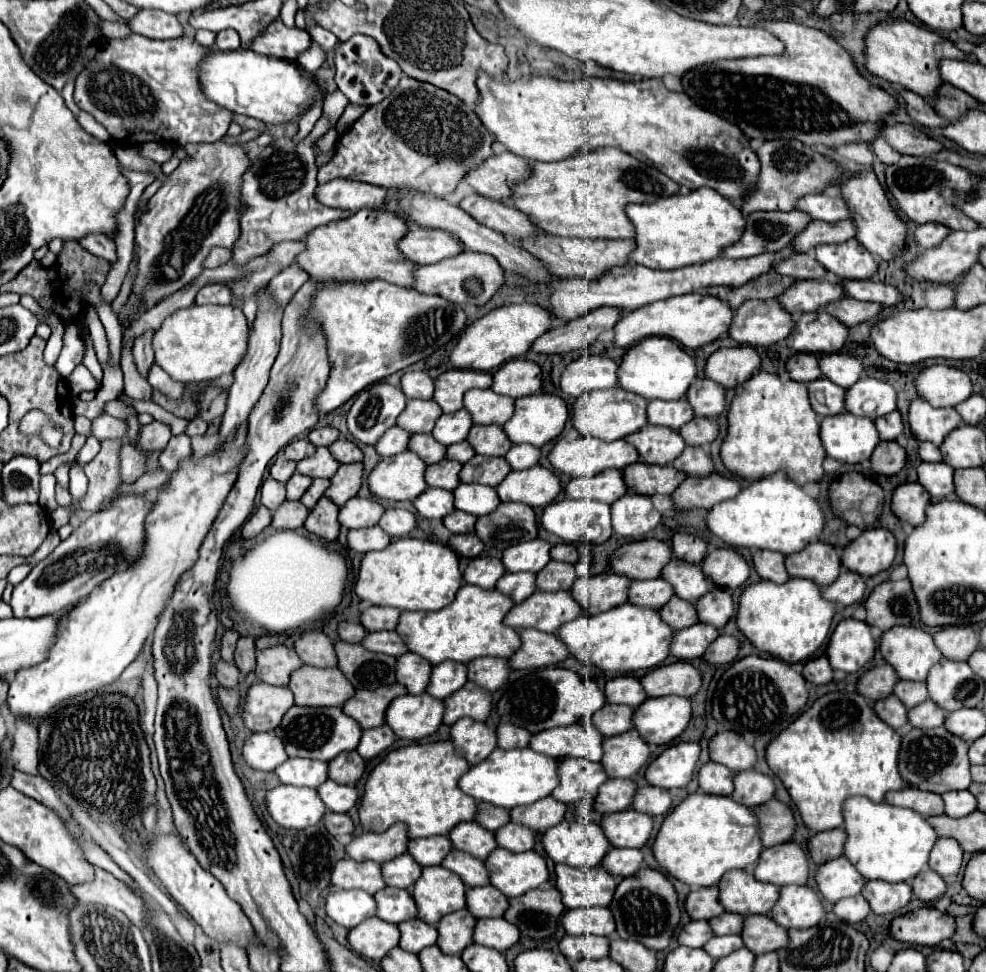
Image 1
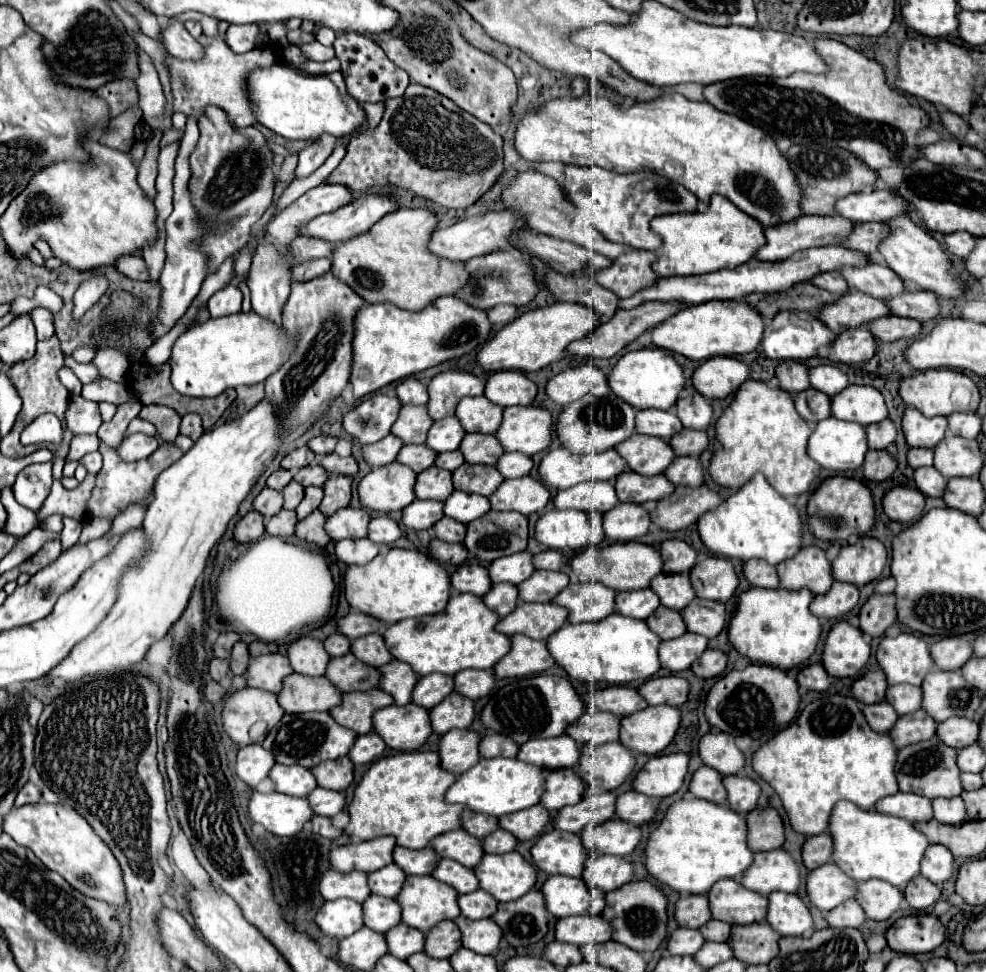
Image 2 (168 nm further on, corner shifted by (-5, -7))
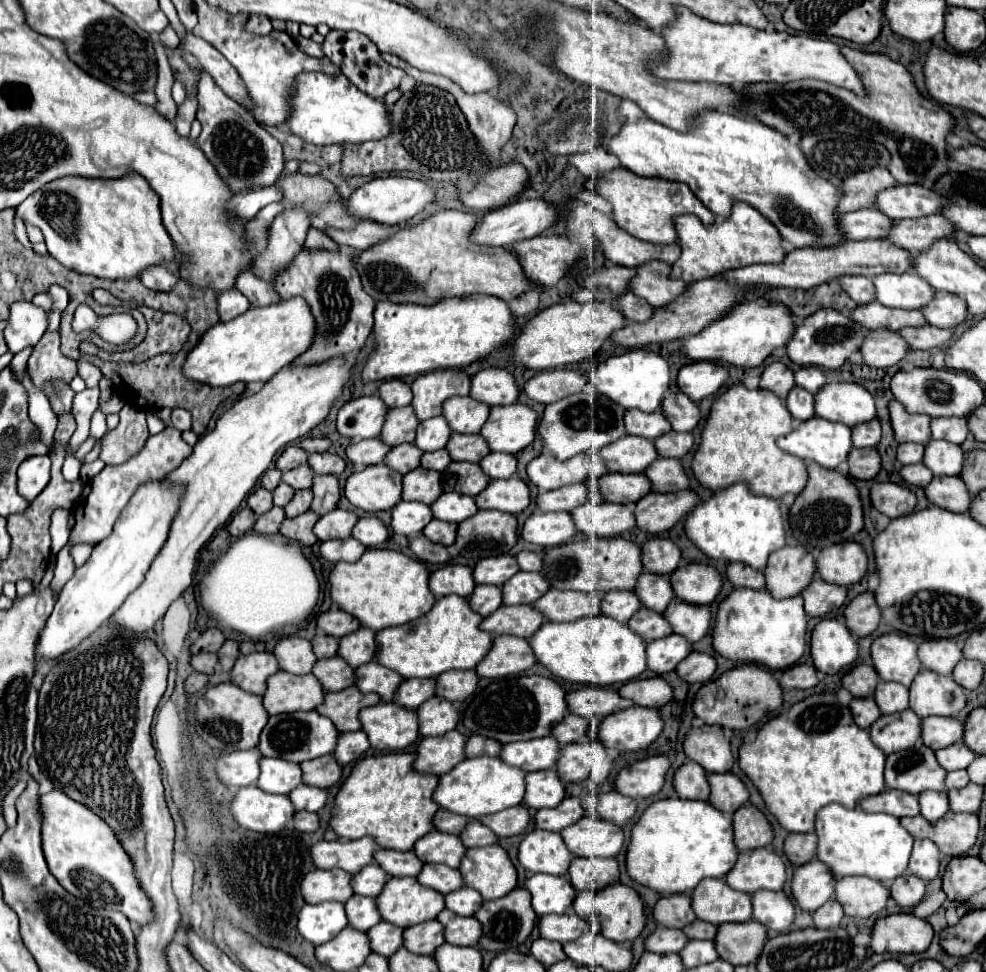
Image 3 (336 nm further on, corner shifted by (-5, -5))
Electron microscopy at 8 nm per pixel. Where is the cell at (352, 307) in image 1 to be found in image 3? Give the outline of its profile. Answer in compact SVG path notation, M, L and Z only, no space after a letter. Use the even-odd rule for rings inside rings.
M485 294L445 298L435 306L377 302L373 316L375 350L363 368L363 382L403 378L445 368L463 368L489 356L515 334L515 318L507 302Z

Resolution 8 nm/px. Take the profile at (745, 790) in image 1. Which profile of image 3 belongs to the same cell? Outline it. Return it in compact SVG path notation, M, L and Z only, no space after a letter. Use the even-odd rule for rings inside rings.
M731 772L707 774L707 782L711 786L711 794L707 802L717 810L733 814L737 808L741 808L749 800L749 792L745 784Z

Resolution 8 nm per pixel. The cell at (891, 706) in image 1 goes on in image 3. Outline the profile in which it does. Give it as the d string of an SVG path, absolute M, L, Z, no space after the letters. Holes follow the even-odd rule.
M853 698L851 704L851 714L855 718L855 722L861 726L861 728L869 728L879 716L879 708L875 706L875 700L873 698Z

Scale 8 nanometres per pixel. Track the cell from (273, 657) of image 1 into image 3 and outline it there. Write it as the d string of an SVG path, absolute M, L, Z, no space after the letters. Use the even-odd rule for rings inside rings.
M253 652L235 660L231 670L231 682L251 694L263 694L265 682L279 670L275 656L269 652Z

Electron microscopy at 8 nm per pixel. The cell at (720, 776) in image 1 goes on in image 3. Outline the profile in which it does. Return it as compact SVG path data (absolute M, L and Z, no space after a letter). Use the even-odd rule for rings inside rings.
M685 762L673 774L673 788L679 798L687 800L707 800L709 798L709 784L707 772L697 762Z

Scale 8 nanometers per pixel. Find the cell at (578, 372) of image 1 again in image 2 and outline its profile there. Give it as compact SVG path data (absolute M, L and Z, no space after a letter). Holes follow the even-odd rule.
M589 362L589 364L569 368L557 376L553 376L549 380L545 392L557 404L567 406L589 392L595 396L607 396L611 392L611 388L609 388L607 376L595 364Z

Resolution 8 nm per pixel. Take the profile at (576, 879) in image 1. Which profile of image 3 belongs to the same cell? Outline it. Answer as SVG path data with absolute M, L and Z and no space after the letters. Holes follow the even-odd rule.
M533 874L525 880L523 888L529 890L531 906L537 916L565 914L575 900L575 890L571 882L567 882L567 876Z

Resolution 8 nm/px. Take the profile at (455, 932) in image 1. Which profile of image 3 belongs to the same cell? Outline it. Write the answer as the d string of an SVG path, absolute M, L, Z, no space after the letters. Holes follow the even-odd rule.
M429 920L403 930L403 948L407 948L413 954L431 956L435 948L443 942L443 926L439 920Z

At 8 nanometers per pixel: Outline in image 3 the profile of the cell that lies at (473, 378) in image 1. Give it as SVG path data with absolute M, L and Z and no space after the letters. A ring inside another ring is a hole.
M435 370L417 376L411 384L413 410L419 420L427 420L441 414L441 404L451 396L467 396L471 378L461 370Z

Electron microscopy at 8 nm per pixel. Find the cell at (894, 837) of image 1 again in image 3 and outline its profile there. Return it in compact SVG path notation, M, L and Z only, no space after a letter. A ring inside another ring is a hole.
M827 804L815 816L817 858L839 878L869 876L879 882L893 882L907 870L913 838L903 830L899 818L889 814L869 814L861 808L847 810L839 804Z

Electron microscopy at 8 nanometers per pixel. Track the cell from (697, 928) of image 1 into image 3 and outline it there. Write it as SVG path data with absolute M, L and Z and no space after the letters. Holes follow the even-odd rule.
M657 926L655 932L645 938L643 944L645 944L645 950L649 950L649 952L667 954L667 952L679 952L687 944L687 938L681 930Z

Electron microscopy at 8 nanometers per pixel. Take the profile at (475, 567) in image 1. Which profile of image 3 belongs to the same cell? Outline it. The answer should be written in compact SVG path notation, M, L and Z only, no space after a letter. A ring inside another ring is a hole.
M447 564L429 574L429 588L435 594L435 598L447 594L457 594L467 598L475 588L475 582L471 578L471 568L461 564Z

